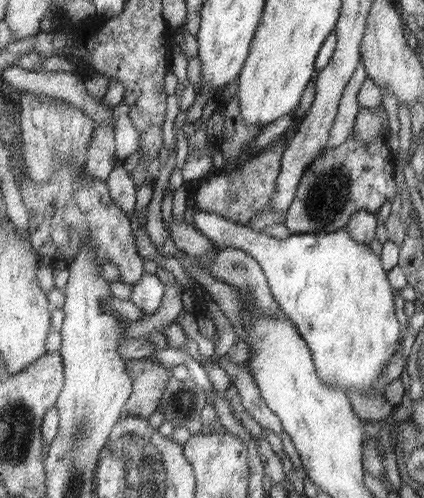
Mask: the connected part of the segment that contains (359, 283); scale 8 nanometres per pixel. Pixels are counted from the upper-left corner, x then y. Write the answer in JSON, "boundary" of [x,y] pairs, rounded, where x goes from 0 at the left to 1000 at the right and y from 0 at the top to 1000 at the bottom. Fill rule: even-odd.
{"boundary":[[[469,424],[458,442],[455,452],[505,490],[573,502],[613,530],[646,602],[722,683],[738,707],[748,747],[767,771],[800,775],[814,787],[823,779],[847,787],[884,785],[880,771],[903,755],[939,703],[946,647],[934,629],[929,578],[913,560],[913,544],[899,530],[894,510],[884,510],[870,490],[837,482],[816,458],[757,470],[696,468],[677,482],[658,482],[616,464],[606,466],[585,452],[550,448],[502,426]]]}

